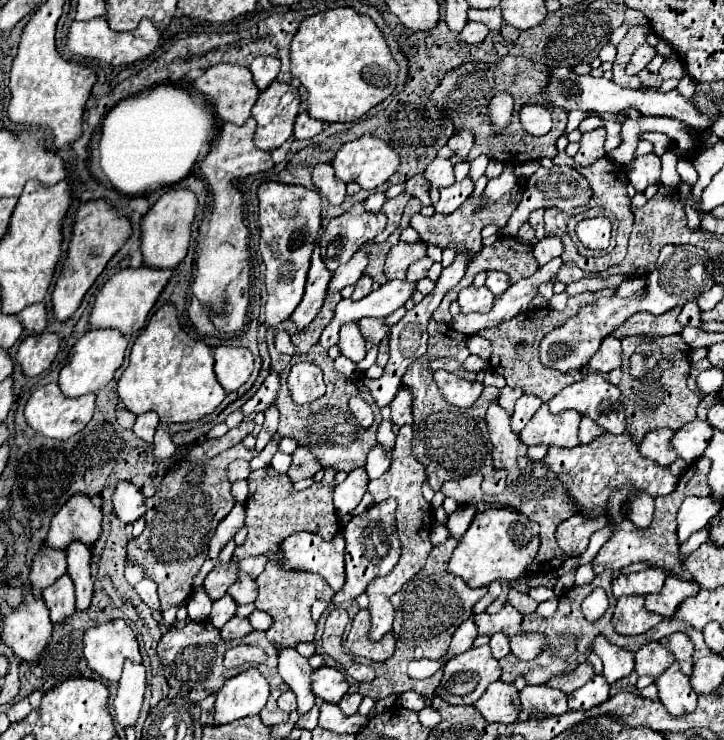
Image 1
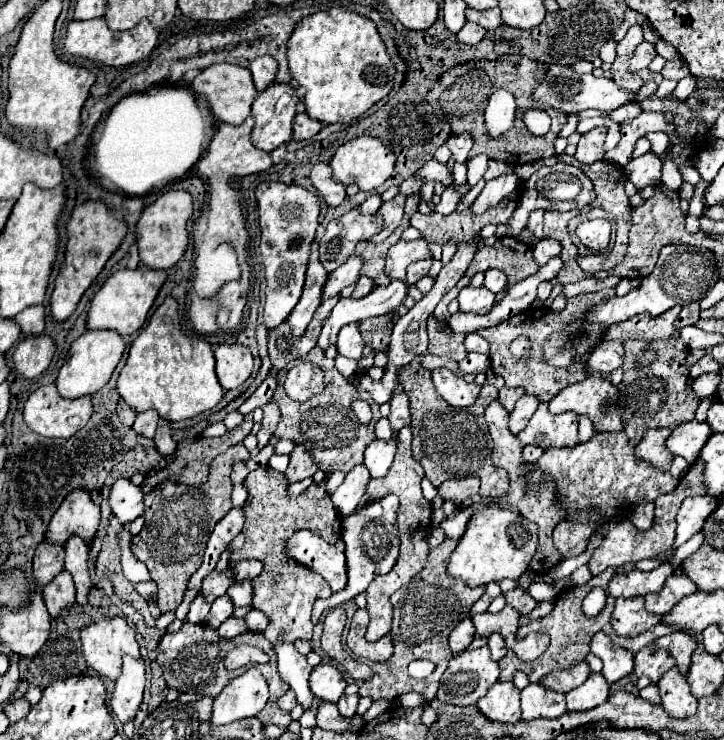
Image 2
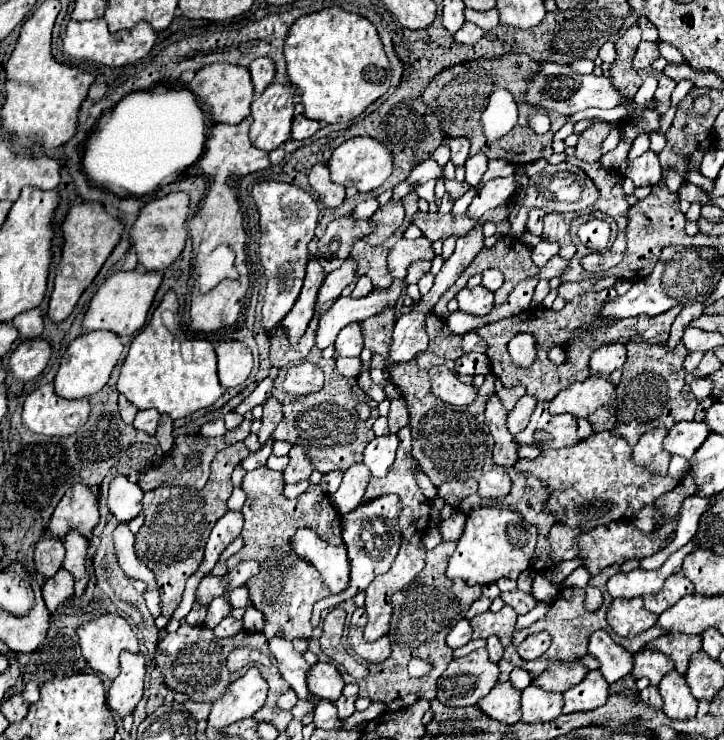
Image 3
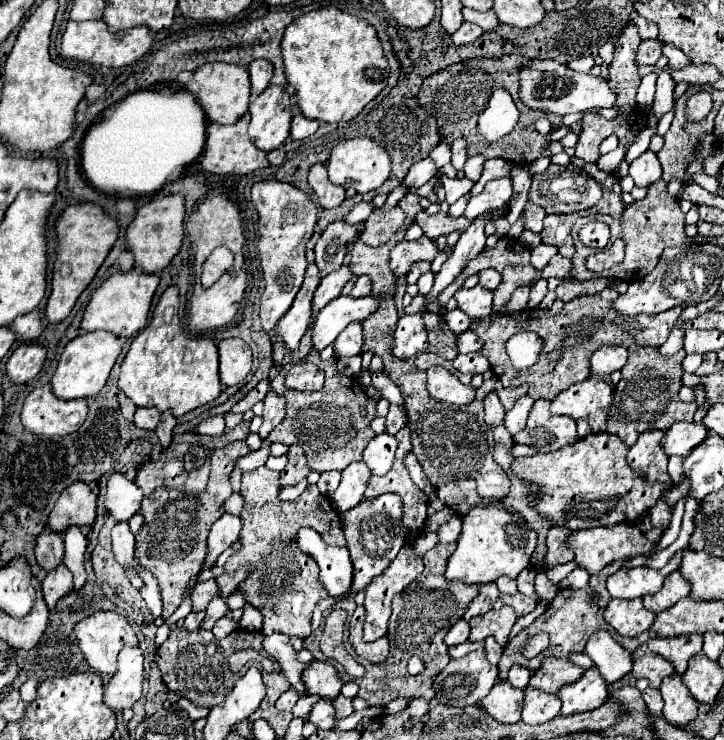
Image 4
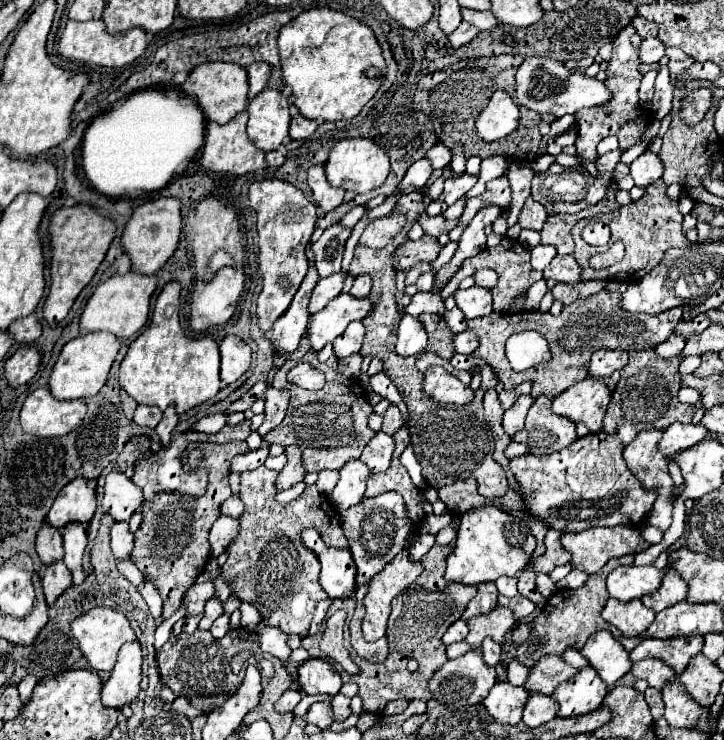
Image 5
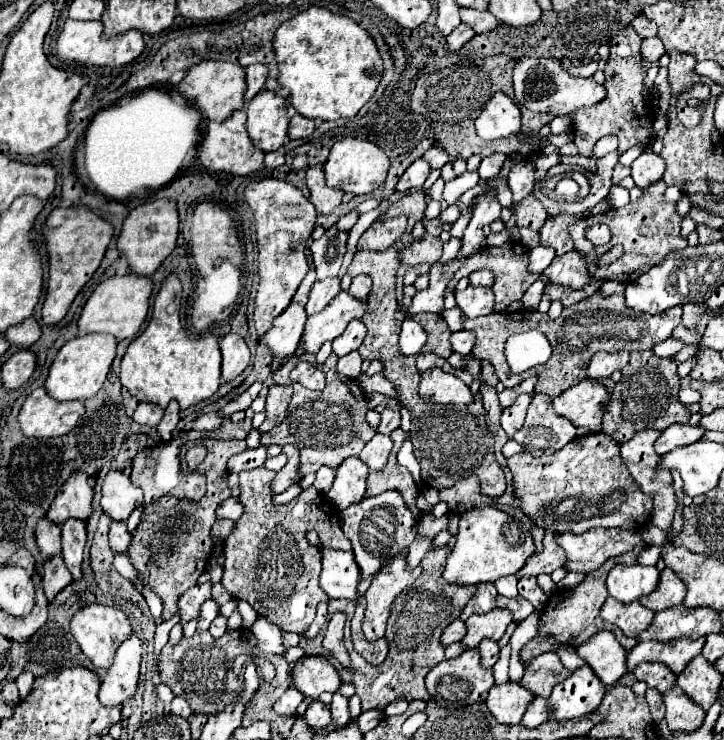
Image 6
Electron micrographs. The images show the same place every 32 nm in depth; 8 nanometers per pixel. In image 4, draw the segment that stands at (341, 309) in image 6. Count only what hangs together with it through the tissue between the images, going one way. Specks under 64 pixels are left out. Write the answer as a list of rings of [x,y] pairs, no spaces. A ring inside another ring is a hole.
[[[338,296],[332,300],[326,308],[318,312],[314,318],[312,338],[314,348],[324,350],[326,346],[334,344],[336,336],[350,324],[350,322],[362,322],[368,316],[372,316],[380,306],[378,296],[364,296],[364,298],[352,298],[352,296]]]

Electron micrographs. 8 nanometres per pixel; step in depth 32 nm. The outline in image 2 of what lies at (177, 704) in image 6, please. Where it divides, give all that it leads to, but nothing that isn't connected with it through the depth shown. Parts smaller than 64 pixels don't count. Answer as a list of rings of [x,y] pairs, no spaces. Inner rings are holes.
[[[202,698],[198,702],[192,702],[192,708],[198,710],[198,718],[200,722],[210,722],[210,714],[212,714],[212,698]]]

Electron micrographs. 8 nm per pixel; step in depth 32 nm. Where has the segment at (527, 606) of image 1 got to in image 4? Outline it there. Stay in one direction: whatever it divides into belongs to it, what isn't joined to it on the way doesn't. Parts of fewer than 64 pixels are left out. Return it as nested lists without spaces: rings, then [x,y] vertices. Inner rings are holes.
[[[516,592],[516,594],[500,594],[500,600],[502,600],[504,604],[508,604],[508,606],[512,606],[518,616],[524,616],[524,614],[532,612],[534,606],[536,606],[536,600],[534,600],[534,598],[524,596],[524,594],[520,594],[520,592]]]

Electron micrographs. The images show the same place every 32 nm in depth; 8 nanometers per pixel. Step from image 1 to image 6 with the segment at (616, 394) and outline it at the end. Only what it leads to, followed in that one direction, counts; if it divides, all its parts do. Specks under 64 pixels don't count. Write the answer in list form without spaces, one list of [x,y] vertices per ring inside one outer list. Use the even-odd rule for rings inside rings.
[[[584,378],[554,398],[554,412],[568,418],[574,426],[586,426],[588,430],[596,432],[600,430],[608,400],[610,394],[602,382]]]

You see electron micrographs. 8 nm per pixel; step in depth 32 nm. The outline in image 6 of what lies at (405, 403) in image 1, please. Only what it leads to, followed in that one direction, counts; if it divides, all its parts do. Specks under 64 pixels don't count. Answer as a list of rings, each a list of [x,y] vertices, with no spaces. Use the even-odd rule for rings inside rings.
[[[386,408],[382,412],[382,420],[378,426],[378,432],[382,434],[392,434],[396,428],[400,428],[400,412],[394,408]]]

